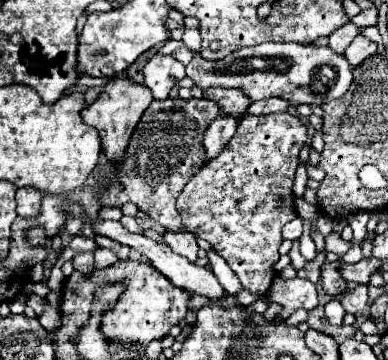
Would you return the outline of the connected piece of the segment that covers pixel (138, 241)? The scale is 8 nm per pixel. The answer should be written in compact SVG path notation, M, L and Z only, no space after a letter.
M100 219L100 221L96 221L96 223L92 225L92 229L94 229L96 233L102 233L102 235L106 235L106 237L110 237L110 239L122 243L122 245L128 245L128 247L140 251L140 253L142 253L160 273L164 273L176 287L182 287L184 291L190 291L190 293L204 295L206 299L210 299L210 301L214 301L214 303L218 303L218 301L222 301L222 299L226 297L226 289L220 285L220 281L214 277L214 273L212 273L210 269L198 267L198 265L190 263L186 257L176 255L168 245L156 243L156 241L148 239L148 237L142 235L142 233L130 233L130 231L126 231L126 229L122 227L120 221L104 221L104 219Z

